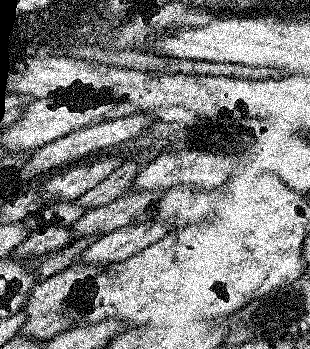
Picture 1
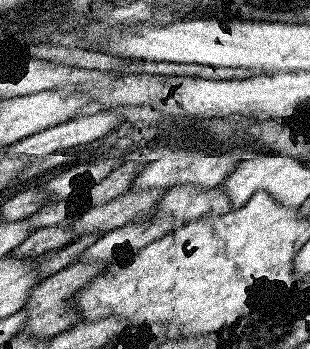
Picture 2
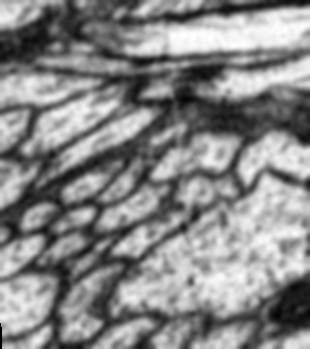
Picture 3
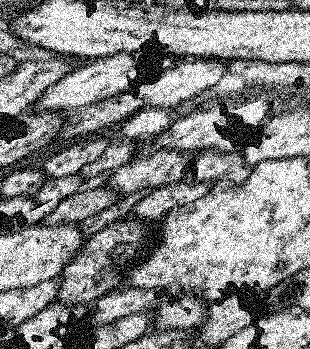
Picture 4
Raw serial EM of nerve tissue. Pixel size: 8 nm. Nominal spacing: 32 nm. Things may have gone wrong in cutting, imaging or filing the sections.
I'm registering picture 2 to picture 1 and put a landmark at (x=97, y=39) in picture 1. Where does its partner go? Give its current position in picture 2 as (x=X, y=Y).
(x=61, y=39)

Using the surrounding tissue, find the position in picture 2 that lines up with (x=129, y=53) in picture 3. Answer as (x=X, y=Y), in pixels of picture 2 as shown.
(x=109, y=52)

